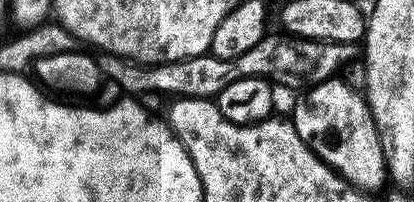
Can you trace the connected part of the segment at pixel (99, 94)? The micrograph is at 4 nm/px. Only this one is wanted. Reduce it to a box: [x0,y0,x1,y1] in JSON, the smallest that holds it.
[23,50,124,113]

